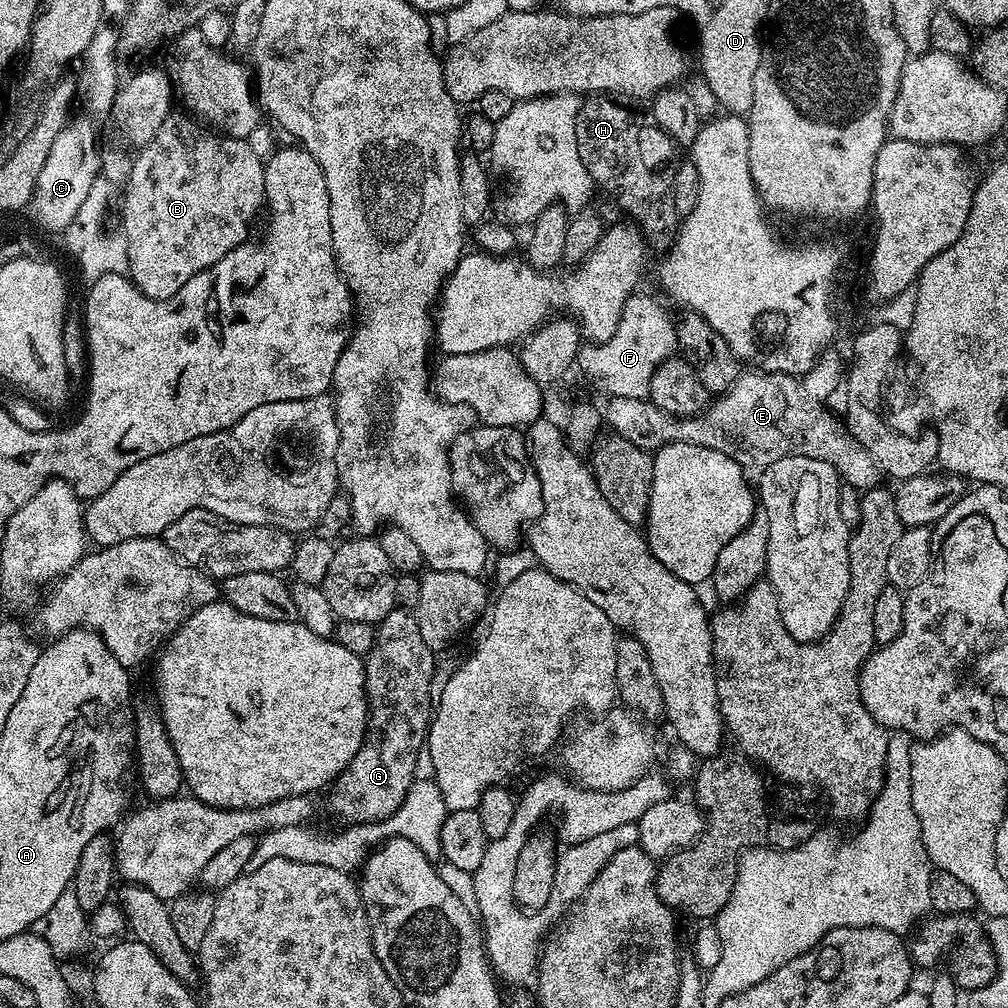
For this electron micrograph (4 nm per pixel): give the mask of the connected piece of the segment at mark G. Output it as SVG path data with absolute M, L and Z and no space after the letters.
M395 607L390 610L390 614L386 614L386 618L381 620L379 624L375 625L376 641L366 657L364 666L364 689L368 692L368 726L364 729L364 741L358 750L358 754L354 754L354 758L346 766L346 770L341 776L336 777L334 783L331 785L330 791L327 793L328 804L341 816L344 820L349 820L352 826L361 826L363 824L374 823L376 821L384 820L388 816L392 816L400 806L402 806L403 799L406 798L407 791L410 786L418 778L416 772L416 763L419 762L420 756L422 760L422 749L426 744L426 720L423 720L424 712L420 708L429 707L429 694L433 676L437 673L438 656L430 646L426 646L426 642L422 640L421 631L418 630L417 617L413 615L407 608Z

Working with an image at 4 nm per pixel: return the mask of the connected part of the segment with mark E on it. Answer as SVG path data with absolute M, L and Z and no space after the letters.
M748 370L741 373L739 379L727 392L721 393L708 409L698 416L691 417L673 417L646 398L640 400L600 394L597 395L597 399L593 399L592 405L601 421L606 426L608 424L615 435L623 437L625 443L632 444L644 452L654 452L662 445L671 443L706 446L707 449L717 450L728 457L733 457L741 468L745 470L752 468L754 472L766 469L786 456L804 455L830 462L847 485L849 483L864 492L877 487L881 483L882 473L875 459L868 453L863 443L849 434L843 423L838 424L837 415L826 409L821 401L813 399L808 392L805 396L800 396L802 386L803 383L795 376L784 375L781 372Z

